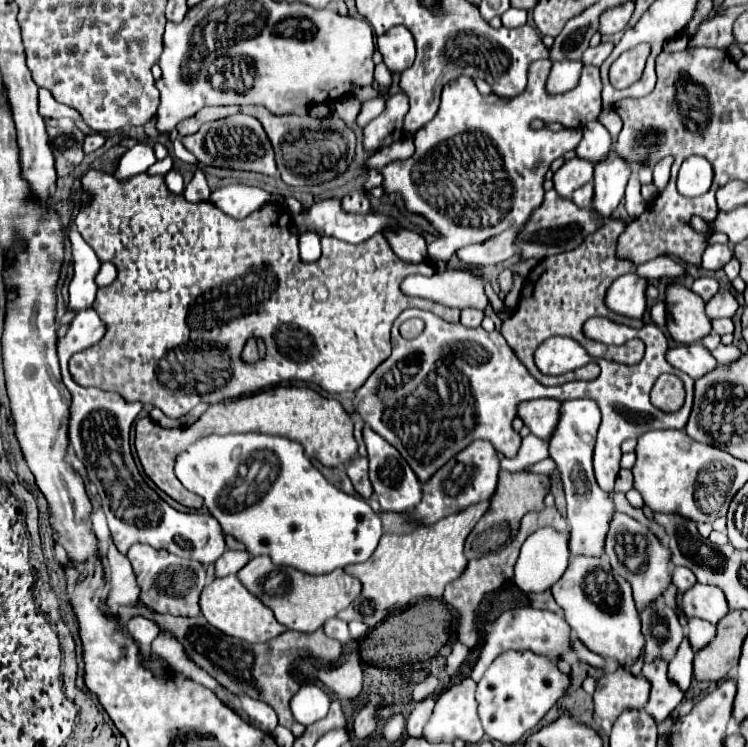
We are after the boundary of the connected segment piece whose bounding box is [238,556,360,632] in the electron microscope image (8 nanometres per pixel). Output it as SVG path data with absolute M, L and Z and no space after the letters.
M268 556L252 558L240 572L240 582L258 596L268 608L272 608L276 620L290 630L312 632L318 630L326 620L334 618L360 594L360 580L348 576L344 570L334 570L322 576L312 576L288 566L276 566Z

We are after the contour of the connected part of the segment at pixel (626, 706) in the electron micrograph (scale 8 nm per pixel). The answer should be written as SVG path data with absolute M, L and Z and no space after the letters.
M618 668L616 672L606 672L598 680L598 686L596 686L596 692L594 692L594 714L598 718L614 724L616 718L620 716L620 712L642 710L644 704L648 702L648 694L650 694L650 684L642 676L636 678L636 676L630 674L630 670L624 670L624 668Z

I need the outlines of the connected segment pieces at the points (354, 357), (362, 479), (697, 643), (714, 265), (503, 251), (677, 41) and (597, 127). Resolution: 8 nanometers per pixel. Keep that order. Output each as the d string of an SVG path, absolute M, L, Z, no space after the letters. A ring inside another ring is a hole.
M88 170L82 176L82 188L86 192L90 192L90 200L88 204L84 204L84 208L80 208L74 224L76 230L82 234L82 238L92 246L92 250L96 252L96 256L102 262L114 262L114 266L118 268L118 278L106 286L106 288L98 288L96 294L96 302L94 302L94 310L100 314L100 318L106 322L108 332L106 336L96 344L90 346L84 352L78 352L72 356L70 360L70 374L74 378L76 384L80 386L96 386L102 390L112 390L122 394L126 400L134 402L142 402L142 404L152 404L156 408L160 408L166 416L170 418L182 418L184 414L188 414L196 404L200 402L208 402L208 404L216 404L222 400L234 400L234 398L242 398L248 394L254 394L258 390L264 390L268 386L276 386L278 382L288 382L288 380L302 380L302 382L312 382L316 386L320 386L326 392L356 392L356 388L360 388L360 384L364 384L364 380L368 380L368 376L380 366L380 362L384 362L390 356L390 328L394 324L394 320L406 310L406 308L420 308L420 310L430 310L436 316L448 320L448 322L460 322L460 310L458 308L448 308L442 304L436 304L432 300L424 300L424 298L412 298L402 294L400 284L406 276L410 274L424 274L430 276L436 272L436 268L430 262L420 262L420 264L412 264L412 262L404 262L400 260L388 240L382 234L372 236L370 240L366 240L364 244L348 244L348 242L340 242L336 238L328 238L324 236L324 252L316 262L302 262L300 260L300 252L298 252L298 234L290 232L292 228L292 216L288 212L286 204L276 204L276 202L268 202L264 204L264 208L258 208L256 212L252 212L252 216L246 216L244 220L234 220L228 214L224 214L220 208L212 206L210 202L198 202L192 204L188 202L182 194L176 196L166 188L164 176L156 174L136 174L128 180L118 180L114 178L114 174L102 172L102 170ZM250 272L250 286L246 286L246 274ZM240 306L240 314L222 314L228 312L228 308L238 308ZM254 336L254 338L264 338L266 342L266 356L254 364L248 364L242 360L242 348L246 344L246 340Z
M356 456L348 468L346 468L352 484L354 484L354 490L364 496L364 498L370 498L372 496L372 484L370 484L370 478L368 478L368 458L362 458L362 456Z
M690 618L688 640L690 640L690 646L694 648L694 652L698 652L698 648L708 646L714 636L716 636L714 624L708 624L706 620L700 620L700 618Z
M712 244L706 248L702 256L702 268L704 270L720 270L724 264L732 260L732 246L728 244Z
M506 230L490 240L486 240L484 244L472 244L466 248L458 250L458 258L462 264L470 264L470 266L488 266L488 264L498 264L508 260L510 256L514 256L516 246L514 240L518 236L520 230Z
M680 34L677 38L673 38L670 42L667 42L664 47L663 51L665 52L675 52L675 51L682 51L688 47L689 43L689 36L685 34Z
M594 120L592 124L586 124L584 136L576 148L576 154L596 164L598 160L604 160L608 152L610 152L610 132L598 120Z

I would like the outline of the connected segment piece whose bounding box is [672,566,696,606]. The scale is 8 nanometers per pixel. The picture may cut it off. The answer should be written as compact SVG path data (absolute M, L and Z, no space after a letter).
M674 568L672 572L672 582L678 588L678 606L680 606L680 596L686 592L686 588L692 588L696 584L696 576L692 576L692 572L688 568Z

